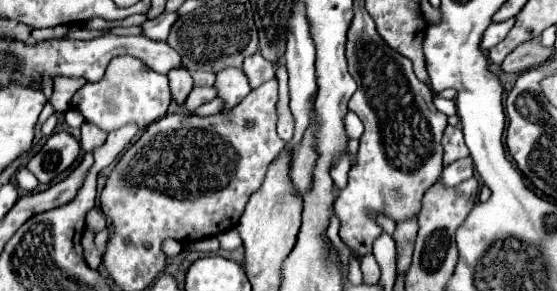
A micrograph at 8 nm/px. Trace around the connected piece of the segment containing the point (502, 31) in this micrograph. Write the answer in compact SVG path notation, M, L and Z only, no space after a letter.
M508 19L504 23L490 23L488 29L484 31L482 41L480 41L480 49L482 51L488 51L490 47L498 45L506 37L506 33L512 29L512 25L514 25L514 19Z

